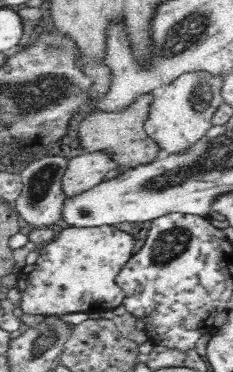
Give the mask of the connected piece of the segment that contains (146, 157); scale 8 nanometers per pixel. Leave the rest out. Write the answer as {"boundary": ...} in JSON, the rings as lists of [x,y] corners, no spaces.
{"boundary":[[[142,94],[134,100],[134,104],[130,104],[128,108],[124,108],[122,112],[102,112],[98,110],[98,106],[94,106],[94,110],[86,110],[86,114],[82,114],[82,124],[78,128],[80,134],[80,146],[82,152],[110,152],[110,163],[114,162],[114,167],[120,167],[124,172],[152,164],[160,149],[160,144],[150,138],[144,130],[144,122],[150,116],[150,102],[152,102],[152,94]]]}

